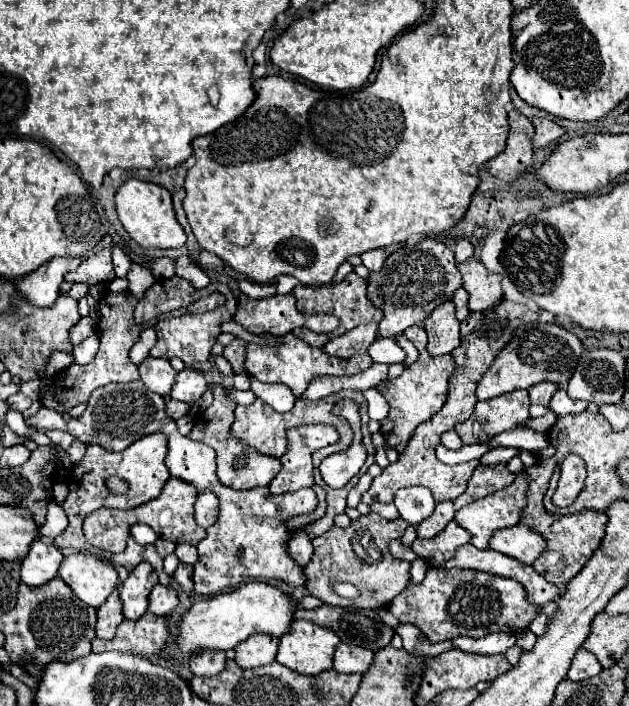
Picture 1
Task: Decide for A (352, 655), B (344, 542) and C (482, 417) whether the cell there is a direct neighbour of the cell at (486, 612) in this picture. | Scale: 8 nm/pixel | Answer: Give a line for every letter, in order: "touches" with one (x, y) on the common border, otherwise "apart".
A: apart
B: touches (397, 595)
C: apart

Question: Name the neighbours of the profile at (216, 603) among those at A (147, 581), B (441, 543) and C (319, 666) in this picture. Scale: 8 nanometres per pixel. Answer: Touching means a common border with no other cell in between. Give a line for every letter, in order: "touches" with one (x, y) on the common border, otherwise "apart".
A: apart
B: apart
C: touches (288, 629)

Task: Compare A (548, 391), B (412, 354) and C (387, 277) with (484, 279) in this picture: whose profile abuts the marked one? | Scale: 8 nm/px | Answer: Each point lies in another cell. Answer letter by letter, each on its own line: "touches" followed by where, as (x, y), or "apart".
A: apart
B: apart
C: touches (460, 274)

